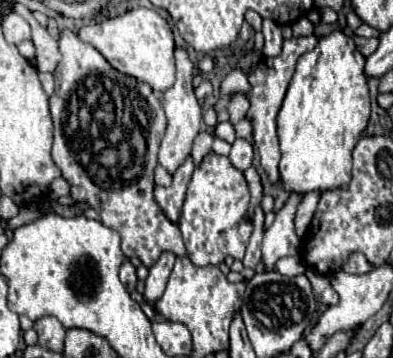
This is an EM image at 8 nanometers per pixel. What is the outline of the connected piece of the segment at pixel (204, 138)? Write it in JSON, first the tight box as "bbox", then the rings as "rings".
{"bbox":[191,133,213,165],"rings":[[[199,133],[199,135],[195,137],[193,153],[191,153],[195,165],[199,165],[199,163],[203,161],[203,157],[205,157],[207,153],[211,153],[211,143],[213,143],[213,137],[211,137],[209,133]]]}

